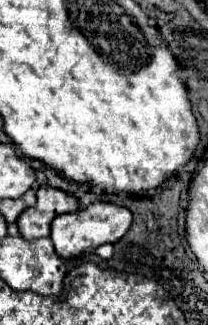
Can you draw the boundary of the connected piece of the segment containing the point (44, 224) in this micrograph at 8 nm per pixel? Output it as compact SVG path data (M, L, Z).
M45 184L37 190L37 204L21 212L21 216L17 218L19 234L25 240L45 238L49 236L51 222L55 216L65 212L77 212L77 210L79 210L79 204L73 196Z

